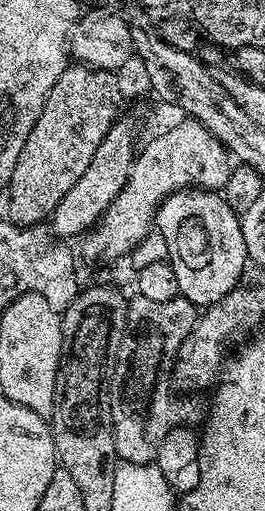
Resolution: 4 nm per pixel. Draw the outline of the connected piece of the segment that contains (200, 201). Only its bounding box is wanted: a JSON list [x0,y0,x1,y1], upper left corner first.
[156,187,248,307]

